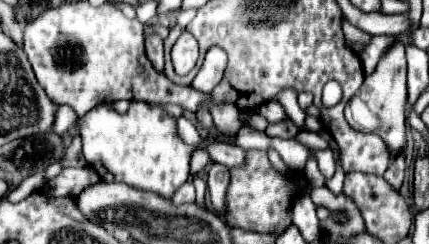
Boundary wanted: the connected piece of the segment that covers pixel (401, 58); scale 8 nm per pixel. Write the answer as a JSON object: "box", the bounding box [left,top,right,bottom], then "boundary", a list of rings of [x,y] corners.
{"box":[344,44,408,158],"boundary":[[[394,44],[380,60],[374,74],[366,76],[362,88],[358,90],[344,109],[344,115],[350,126],[362,132],[374,132],[378,134],[388,152],[390,158],[396,158],[404,146],[406,146],[406,102],[408,90],[406,90],[406,56],[404,46]]]}

